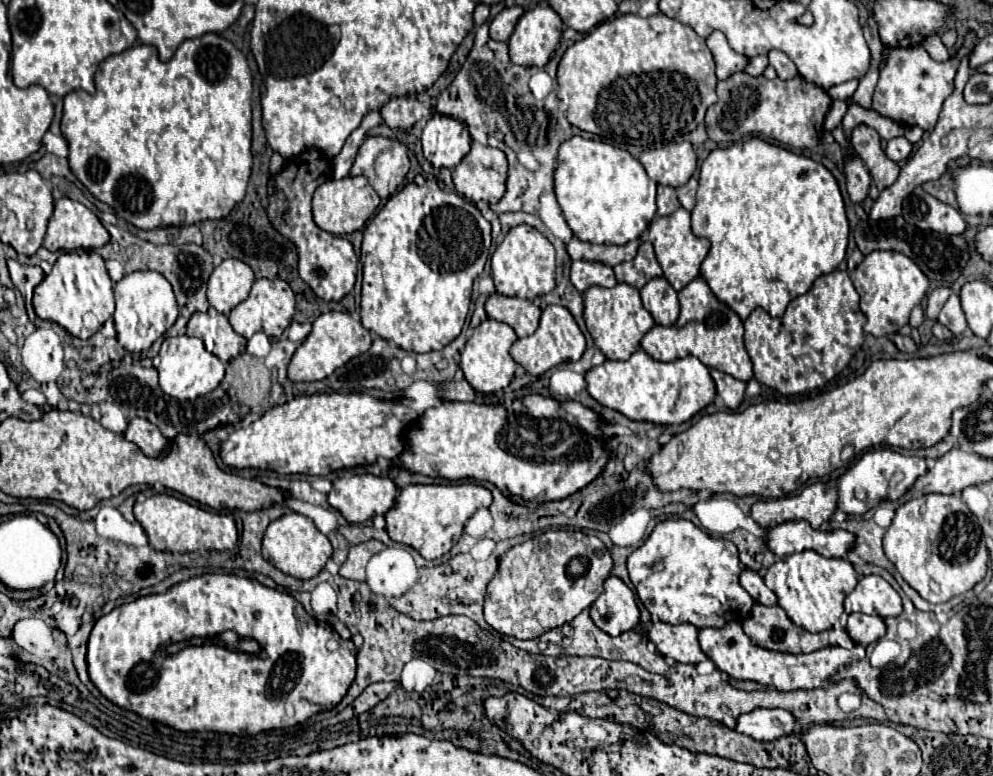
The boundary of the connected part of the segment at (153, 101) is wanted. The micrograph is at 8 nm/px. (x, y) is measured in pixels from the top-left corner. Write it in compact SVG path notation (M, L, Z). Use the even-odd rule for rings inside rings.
M207 33L197 39L187 39L179 45L171 61L163 63L157 57L155 47L151 45L133 45L131 49L107 57L97 73L95 73L97 93L89 95L85 91L71 91L63 99L63 119L61 119L61 133L69 143L69 169L73 175L89 189L89 193L107 203L117 217L125 219L127 223L139 229L155 229L155 227L187 227L201 223L205 219L221 219L227 217L229 211L245 197L247 181L251 175L251 71L247 65L245 55L227 39L215 33Z

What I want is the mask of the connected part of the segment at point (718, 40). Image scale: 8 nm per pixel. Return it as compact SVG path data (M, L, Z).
M713 31L705 39L707 47L711 49L715 63L717 63L717 79L727 79L729 75L743 71L749 63L749 59L737 51L733 51L721 31Z

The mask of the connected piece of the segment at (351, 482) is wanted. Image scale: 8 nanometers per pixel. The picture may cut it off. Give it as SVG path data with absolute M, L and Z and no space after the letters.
M347 475L333 481L329 505L349 523L365 523L395 507L397 487L387 477Z

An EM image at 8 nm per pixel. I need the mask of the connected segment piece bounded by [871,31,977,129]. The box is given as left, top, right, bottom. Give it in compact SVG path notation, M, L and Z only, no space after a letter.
M969 31L959 55L947 63L933 61L923 47L889 49L889 57L881 69L881 77L875 87L871 107L883 117L889 117L901 125L919 125L921 129L933 129L941 113L943 101L953 91L953 79L955 79L959 61L963 55L967 55L967 51L975 45L975 41L977 41L975 31Z

